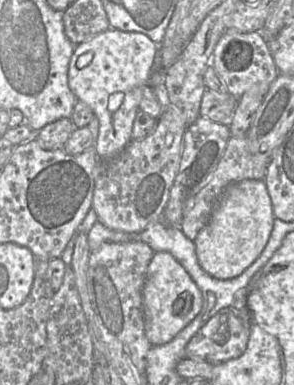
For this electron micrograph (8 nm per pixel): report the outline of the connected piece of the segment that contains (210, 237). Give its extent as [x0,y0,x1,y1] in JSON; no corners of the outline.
[194,179,274,280]

